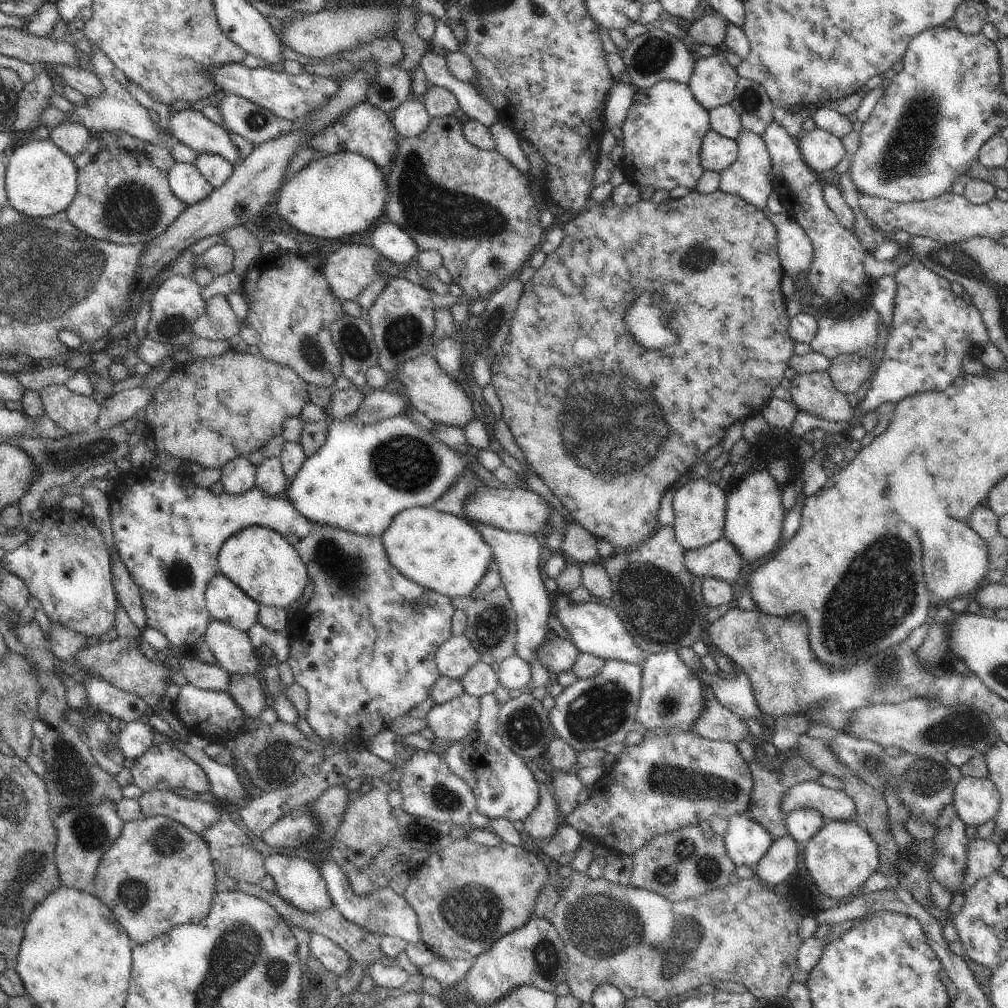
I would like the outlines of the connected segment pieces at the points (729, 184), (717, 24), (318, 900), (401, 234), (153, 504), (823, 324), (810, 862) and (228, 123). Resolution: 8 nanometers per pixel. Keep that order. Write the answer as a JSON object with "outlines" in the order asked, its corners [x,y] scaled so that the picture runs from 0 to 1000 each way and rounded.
{"outlines":[[[[736,128],[730,137],[733,145],[733,152],[730,161],[723,165],[715,173],[714,188],[723,193],[732,193],[740,200],[747,202],[754,208],[760,207],[762,194],[767,190],[768,174],[765,166],[765,155],[761,148],[761,143],[756,133],[746,131],[742,128]]],[[[714,15],[695,16],[684,26],[683,38],[688,43],[696,44],[696,46],[707,46],[709,50],[716,50],[719,32],[722,22]]],[[[282,847],[263,850],[264,867],[270,869],[276,889],[302,905],[330,899],[318,865],[305,852]]],[[[387,219],[377,221],[367,234],[368,243],[383,256],[400,265],[411,263],[411,258],[417,249],[415,243],[393,221]]],[[[155,462],[148,465],[131,465],[126,470],[117,473],[115,481],[111,485],[107,495],[108,514],[114,542],[118,546],[120,555],[123,557],[127,567],[131,570],[133,577],[139,584],[143,607],[146,611],[146,623],[163,629],[170,641],[193,640],[196,633],[203,630],[206,618],[210,614],[203,596],[203,585],[210,572],[217,567],[215,559],[217,546],[230,530],[241,524],[254,521],[272,525],[274,528],[280,530],[284,536],[287,536],[287,539],[294,545],[294,548],[299,552],[300,558],[304,561],[305,570],[308,576],[312,576],[313,583],[310,593],[300,604],[302,606],[300,611],[302,611],[303,621],[296,621],[294,629],[290,630],[291,638],[287,644],[285,657],[290,664],[293,677],[300,680],[305,685],[307,690],[307,701],[303,708],[304,714],[310,721],[310,724],[320,734],[319,736],[324,738],[326,745],[337,746],[337,744],[343,744],[343,736],[345,734],[352,736],[354,740],[361,740],[363,735],[367,734],[369,730],[373,730],[381,722],[387,722],[393,712],[405,709],[409,705],[409,702],[415,700],[415,698],[419,698],[428,689],[432,677],[438,672],[434,664],[433,648],[437,641],[447,632],[447,615],[452,607],[452,603],[448,599],[449,594],[445,591],[421,583],[410,575],[403,573],[400,569],[397,569],[387,560],[378,533],[359,532],[342,527],[341,525],[314,521],[308,518],[302,511],[299,511],[286,495],[282,496],[282,494],[266,492],[254,481],[240,490],[229,491],[221,487],[219,490],[214,491],[208,485],[197,483],[191,477],[188,469],[181,467],[165,468]]],[[[805,303],[796,304],[796,309],[812,317],[810,333],[804,340],[806,347],[825,357],[834,351],[846,349],[862,352],[867,349],[871,329],[871,311],[868,306],[853,306],[846,316],[828,318],[813,313]]],[[[849,813],[820,814],[817,821],[802,834],[798,855],[813,883],[823,891],[849,890],[856,885],[857,875],[872,863],[872,839],[868,831]]],[[[224,94],[215,107],[227,133],[239,135],[253,144],[272,138],[282,123],[268,109],[234,94]]]]}

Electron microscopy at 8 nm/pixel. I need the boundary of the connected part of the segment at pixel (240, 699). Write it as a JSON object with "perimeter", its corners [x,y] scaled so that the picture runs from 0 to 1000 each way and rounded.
{"perimeter":[[[254,669],[228,670],[225,687],[236,697],[245,712],[256,712],[264,700],[261,675]]]}

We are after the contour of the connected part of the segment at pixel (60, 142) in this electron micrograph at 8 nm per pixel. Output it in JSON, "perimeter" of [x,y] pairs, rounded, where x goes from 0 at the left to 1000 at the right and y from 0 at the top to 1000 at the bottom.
{"perimeter":[[[60,122],[49,133],[49,138],[67,155],[74,157],[89,146],[91,131],[79,122]]]}

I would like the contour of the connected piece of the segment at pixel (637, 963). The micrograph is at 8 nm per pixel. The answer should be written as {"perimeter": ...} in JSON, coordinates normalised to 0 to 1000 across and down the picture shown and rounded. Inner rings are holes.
{"perimeter":[[[582,866],[571,867],[566,873],[566,878],[562,880],[558,888],[555,889],[548,909],[545,910],[546,915],[554,924],[557,934],[561,937],[561,943],[563,951],[563,972],[562,975],[565,979],[565,986],[574,990],[578,995],[583,994],[588,989],[588,984],[592,978],[605,975],[612,978],[621,989],[621,992],[627,992],[631,989],[643,989],[654,995],[656,992],[666,992],[670,990],[674,992],[678,986],[684,982],[688,982],[693,978],[700,976],[710,977],[720,973],[735,974],[740,980],[752,991],[765,991],[768,989],[778,989],[780,983],[785,977],[786,968],[793,962],[790,955],[792,940],[796,938],[796,931],[792,926],[794,923],[794,915],[796,915],[794,905],[790,905],[784,896],[778,893],[778,889],[772,889],[769,884],[760,882],[758,875],[748,869],[743,872],[736,872],[730,877],[722,876],[716,881],[707,883],[706,885],[697,887],[691,892],[673,894],[666,896],[663,892],[641,882],[629,882],[624,879],[610,878],[602,874],[598,869],[594,872],[586,872]]]}

